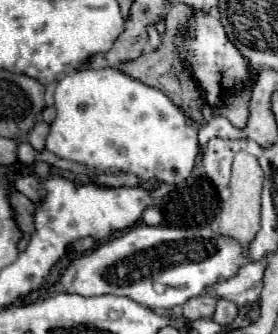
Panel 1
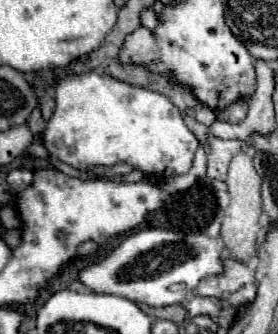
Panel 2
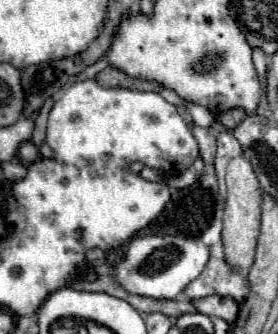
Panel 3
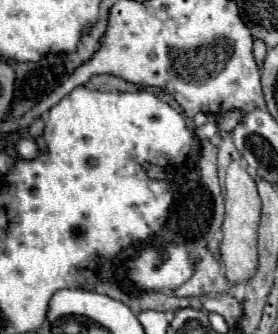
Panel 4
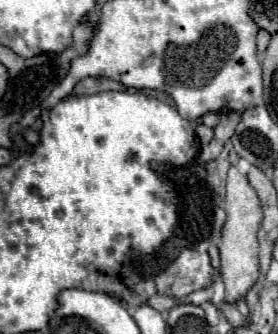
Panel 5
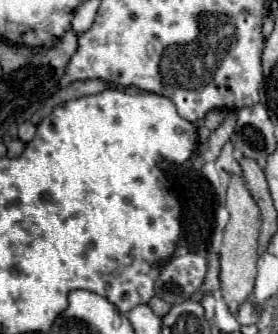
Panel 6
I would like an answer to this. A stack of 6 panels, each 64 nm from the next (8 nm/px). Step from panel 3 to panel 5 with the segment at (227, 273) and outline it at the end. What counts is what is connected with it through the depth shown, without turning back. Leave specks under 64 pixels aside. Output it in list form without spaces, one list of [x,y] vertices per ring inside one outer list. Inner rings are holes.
[[[184,250],[170,266],[168,272],[156,276],[156,290],[162,296],[186,298],[190,292],[206,288],[212,282],[212,264],[208,252]]]

